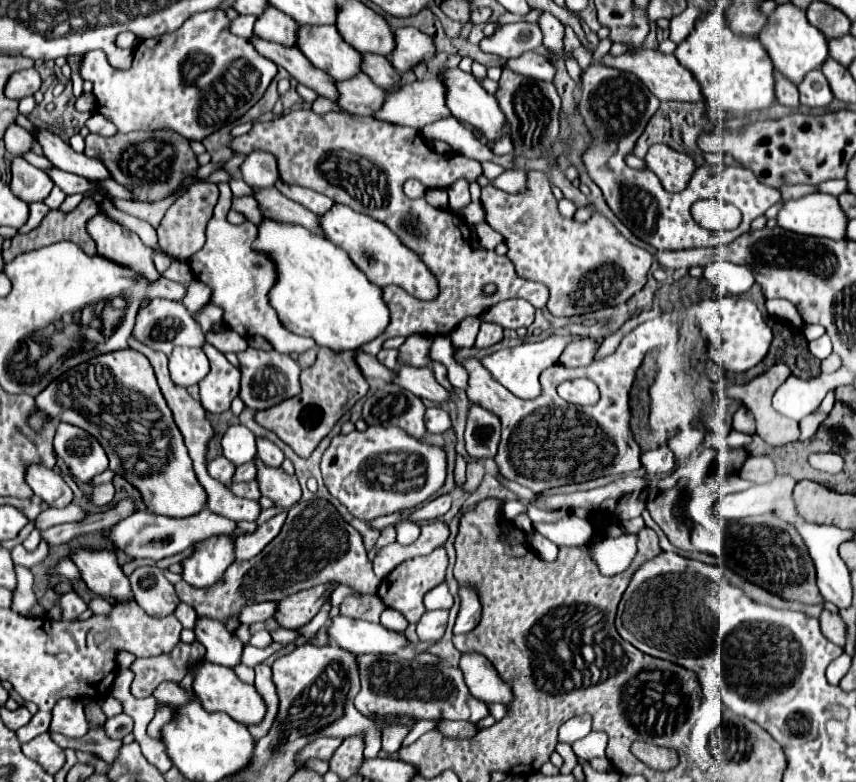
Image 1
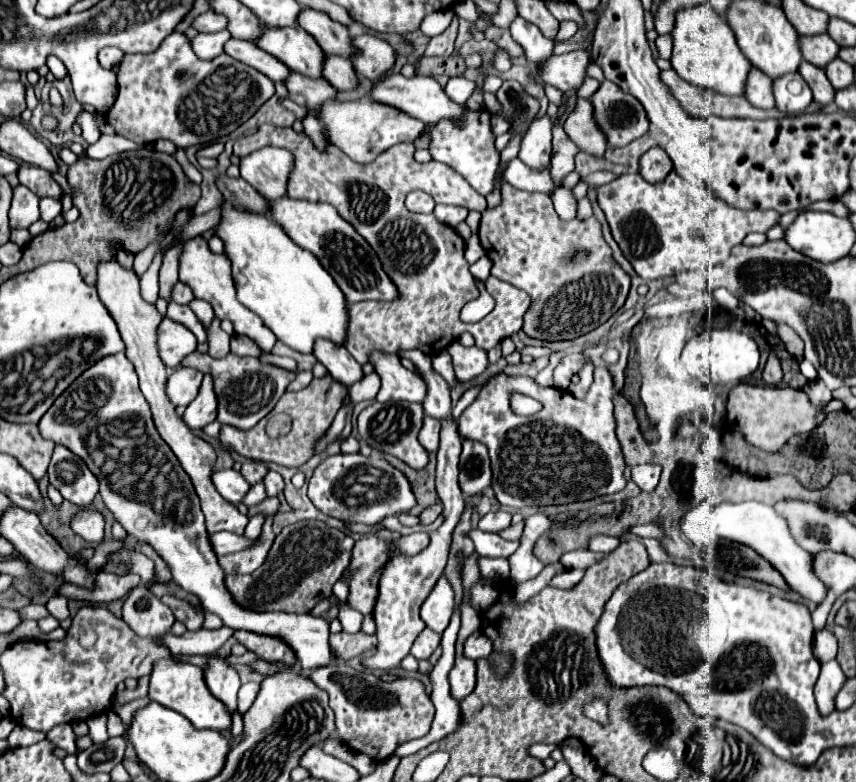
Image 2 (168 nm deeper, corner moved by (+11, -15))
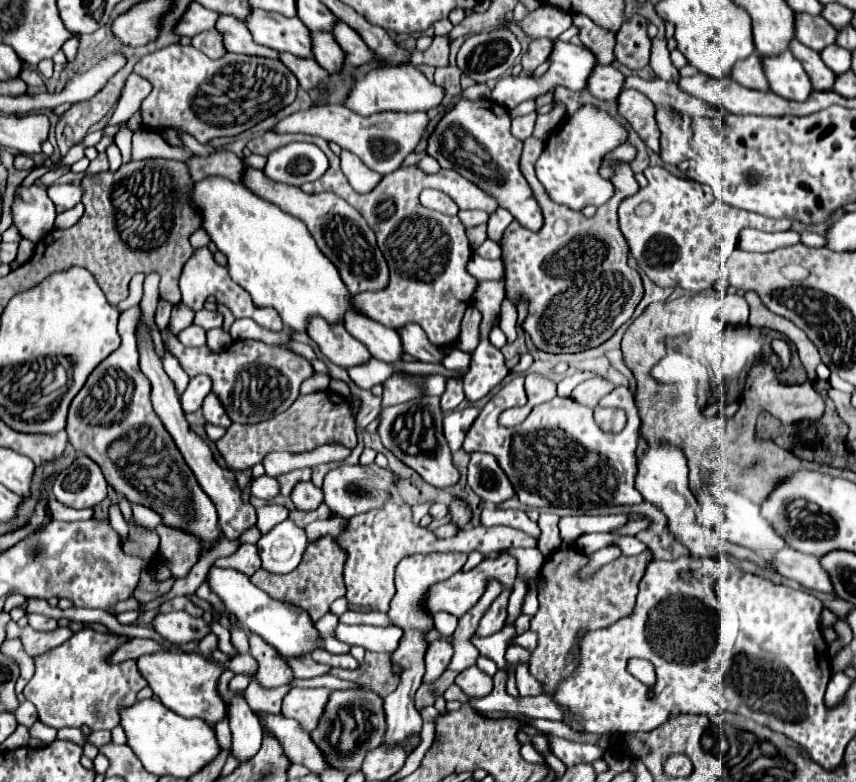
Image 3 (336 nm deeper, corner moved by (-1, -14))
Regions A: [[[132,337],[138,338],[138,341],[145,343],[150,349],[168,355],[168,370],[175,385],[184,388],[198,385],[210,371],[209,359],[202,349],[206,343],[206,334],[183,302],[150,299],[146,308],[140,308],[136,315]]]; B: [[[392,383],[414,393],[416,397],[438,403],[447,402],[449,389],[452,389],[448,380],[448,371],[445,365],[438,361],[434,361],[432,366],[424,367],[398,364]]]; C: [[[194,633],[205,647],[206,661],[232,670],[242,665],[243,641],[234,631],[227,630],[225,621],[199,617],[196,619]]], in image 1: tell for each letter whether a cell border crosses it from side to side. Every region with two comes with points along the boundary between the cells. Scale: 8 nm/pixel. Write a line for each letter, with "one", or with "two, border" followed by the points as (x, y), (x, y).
A: two, border (201, 348), (195, 346), (176, 347), (169, 355)
B: two, border (432, 366), (434, 378), (448, 389)
C: one

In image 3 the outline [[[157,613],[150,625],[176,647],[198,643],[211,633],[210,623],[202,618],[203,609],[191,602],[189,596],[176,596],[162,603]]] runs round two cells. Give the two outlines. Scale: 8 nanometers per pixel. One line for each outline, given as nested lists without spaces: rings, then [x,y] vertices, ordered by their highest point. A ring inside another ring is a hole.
[[[189,596],[184,597],[174,597],[166,601],[166,603],[162,603],[160,607],[158,607],[158,614],[166,614],[174,611],[184,611],[193,615],[194,617],[202,617],[203,609],[198,607],[195,603],[191,602]]]
[[[184,611],[157,614],[150,625],[162,638],[168,639],[176,647],[198,643],[211,633],[210,623],[206,623],[202,617],[194,617]]]

